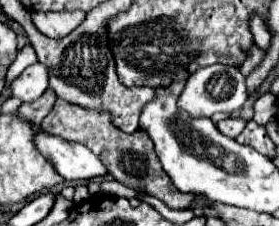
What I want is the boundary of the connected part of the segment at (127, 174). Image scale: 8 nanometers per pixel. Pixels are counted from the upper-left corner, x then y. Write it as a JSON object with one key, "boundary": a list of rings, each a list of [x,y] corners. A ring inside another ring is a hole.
{"boundary":[[[56,99],[50,115],[46,115],[46,119],[42,121],[42,129],[62,139],[86,145],[92,153],[96,153],[102,159],[108,173],[116,181],[158,197],[170,209],[188,209],[196,199],[196,195],[184,195],[174,187],[174,183],[170,183],[170,177],[160,167],[160,159],[154,155],[154,143],[150,143],[146,131],[138,129],[132,135],[124,135],[124,131],[118,131],[118,127],[110,123],[110,115],[106,115],[106,111],[90,111],[88,107],[78,107],[74,103],[66,103],[64,99]]]}

